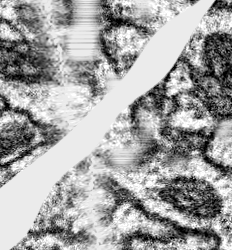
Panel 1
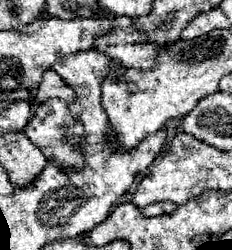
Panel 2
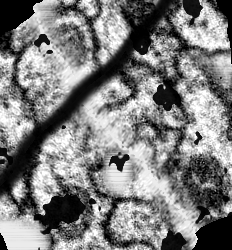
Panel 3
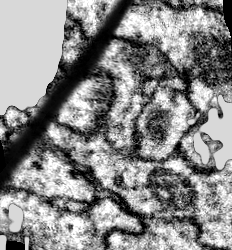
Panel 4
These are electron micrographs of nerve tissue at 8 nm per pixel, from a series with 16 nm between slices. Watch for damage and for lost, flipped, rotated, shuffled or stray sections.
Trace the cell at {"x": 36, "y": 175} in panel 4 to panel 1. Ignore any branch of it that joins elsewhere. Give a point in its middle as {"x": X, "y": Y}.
{"x": 61, "y": 198}

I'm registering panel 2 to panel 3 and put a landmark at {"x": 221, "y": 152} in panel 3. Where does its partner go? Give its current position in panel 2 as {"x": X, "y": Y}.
{"x": 13, "y": 47}

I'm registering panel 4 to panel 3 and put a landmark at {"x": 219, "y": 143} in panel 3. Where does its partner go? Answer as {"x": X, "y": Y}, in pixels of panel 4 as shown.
{"x": 181, "y": 21}

